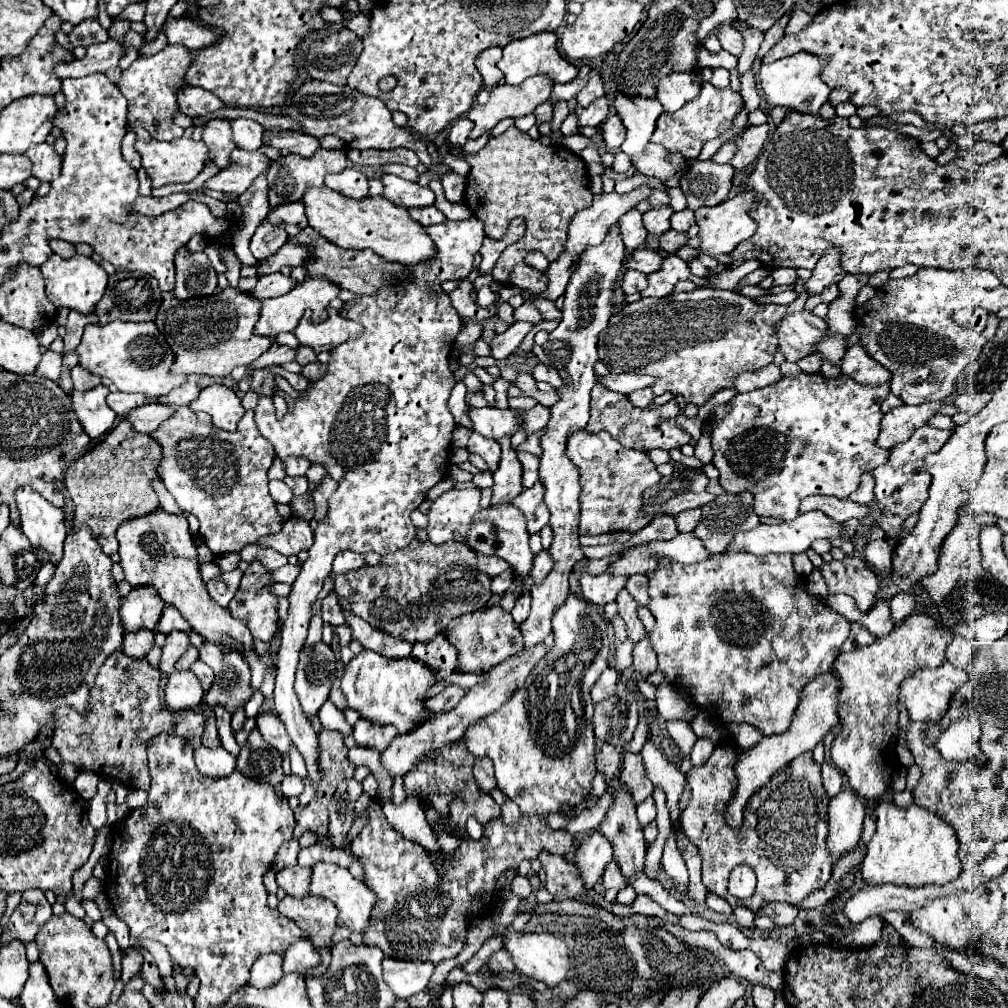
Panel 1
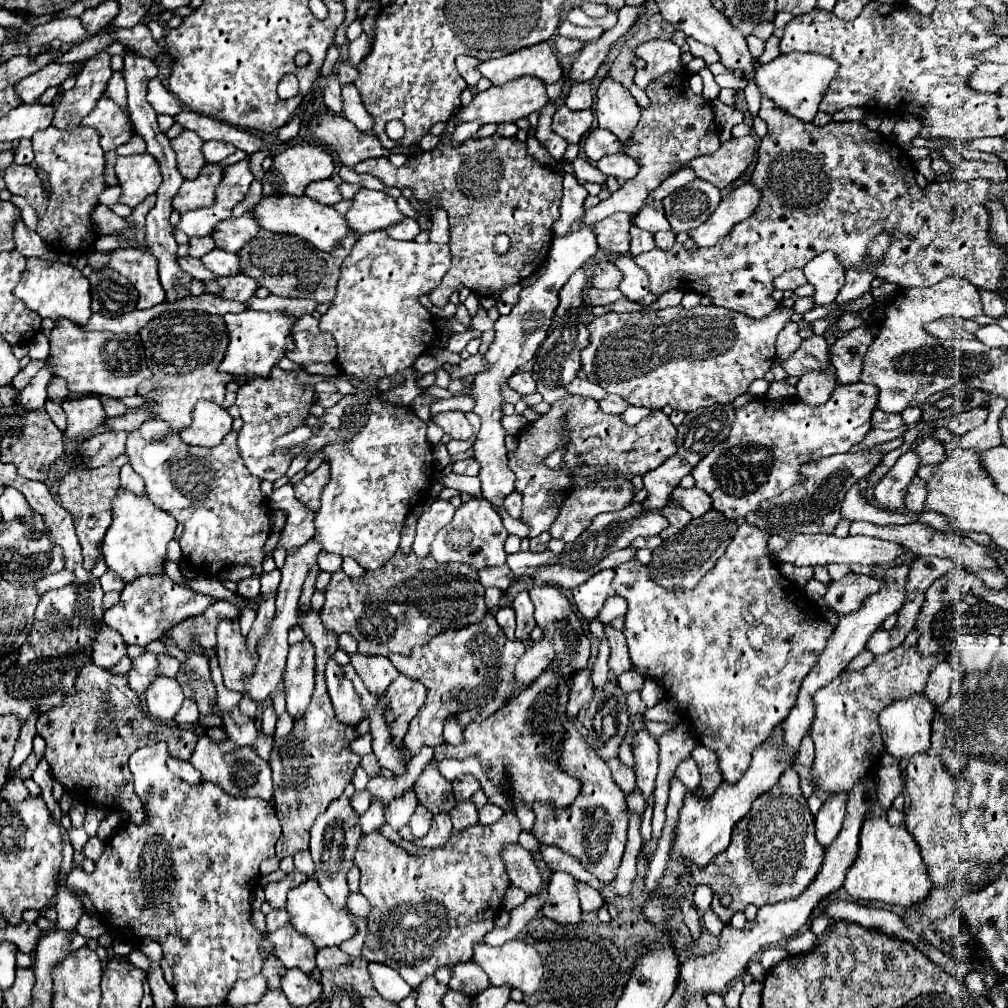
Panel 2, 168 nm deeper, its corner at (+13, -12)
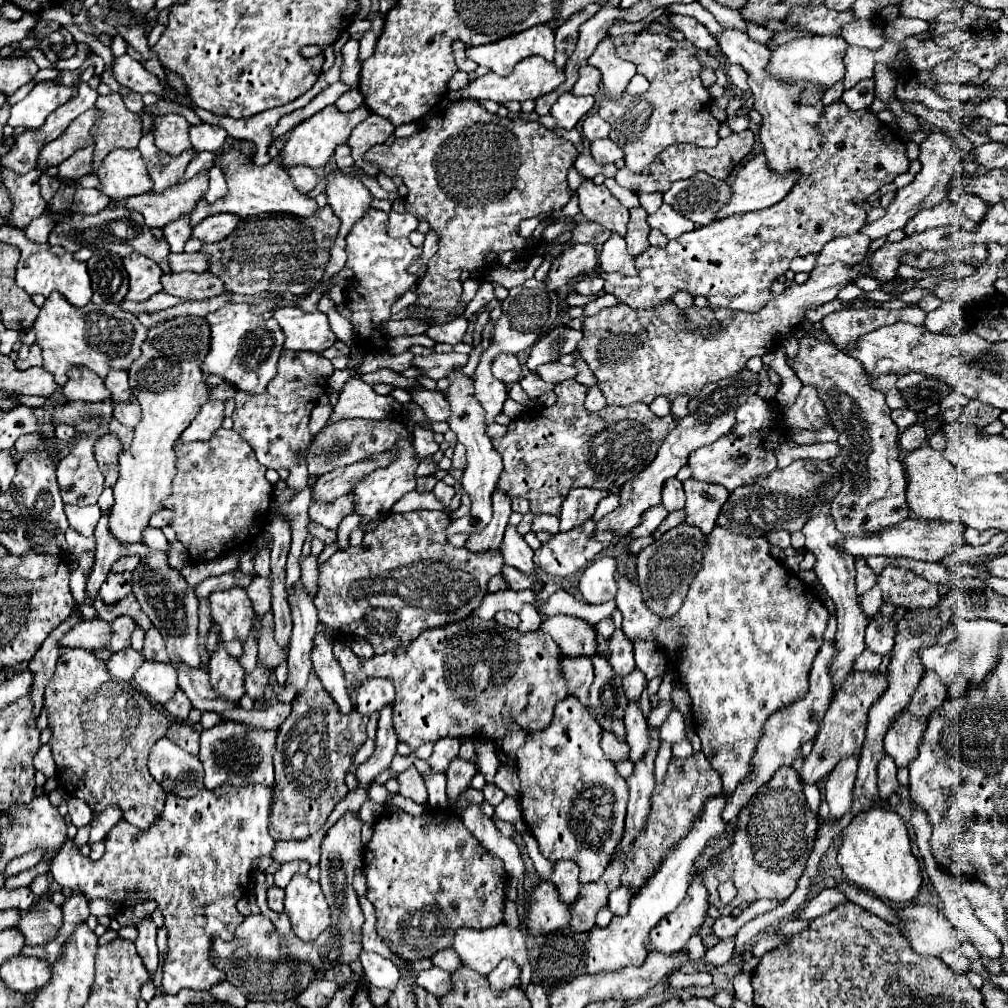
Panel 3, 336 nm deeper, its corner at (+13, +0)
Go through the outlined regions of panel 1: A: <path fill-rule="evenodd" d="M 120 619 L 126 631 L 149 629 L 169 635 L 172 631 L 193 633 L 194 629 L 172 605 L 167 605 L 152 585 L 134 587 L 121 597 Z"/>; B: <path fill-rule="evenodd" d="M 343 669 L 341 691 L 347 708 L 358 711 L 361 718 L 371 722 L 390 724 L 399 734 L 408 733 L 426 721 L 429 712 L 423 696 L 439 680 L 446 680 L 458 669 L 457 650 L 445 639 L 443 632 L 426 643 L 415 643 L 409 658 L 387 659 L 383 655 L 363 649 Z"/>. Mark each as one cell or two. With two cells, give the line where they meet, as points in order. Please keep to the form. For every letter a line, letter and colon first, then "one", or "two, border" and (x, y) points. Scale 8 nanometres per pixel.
A: two, border (165, 604), (155, 626), (156, 629)
B: two, border (409, 658), (418, 660), (427, 666), (439, 679)

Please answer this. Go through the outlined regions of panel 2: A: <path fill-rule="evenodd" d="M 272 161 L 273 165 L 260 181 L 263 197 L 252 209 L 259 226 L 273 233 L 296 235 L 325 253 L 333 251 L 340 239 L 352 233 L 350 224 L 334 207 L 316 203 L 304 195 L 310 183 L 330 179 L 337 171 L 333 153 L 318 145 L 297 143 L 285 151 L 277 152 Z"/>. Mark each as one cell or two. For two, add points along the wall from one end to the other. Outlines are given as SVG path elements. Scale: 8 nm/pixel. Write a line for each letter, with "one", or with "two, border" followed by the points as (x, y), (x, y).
A: two, border (303, 195), (297, 196), (285, 193), (275, 196), (263, 196)

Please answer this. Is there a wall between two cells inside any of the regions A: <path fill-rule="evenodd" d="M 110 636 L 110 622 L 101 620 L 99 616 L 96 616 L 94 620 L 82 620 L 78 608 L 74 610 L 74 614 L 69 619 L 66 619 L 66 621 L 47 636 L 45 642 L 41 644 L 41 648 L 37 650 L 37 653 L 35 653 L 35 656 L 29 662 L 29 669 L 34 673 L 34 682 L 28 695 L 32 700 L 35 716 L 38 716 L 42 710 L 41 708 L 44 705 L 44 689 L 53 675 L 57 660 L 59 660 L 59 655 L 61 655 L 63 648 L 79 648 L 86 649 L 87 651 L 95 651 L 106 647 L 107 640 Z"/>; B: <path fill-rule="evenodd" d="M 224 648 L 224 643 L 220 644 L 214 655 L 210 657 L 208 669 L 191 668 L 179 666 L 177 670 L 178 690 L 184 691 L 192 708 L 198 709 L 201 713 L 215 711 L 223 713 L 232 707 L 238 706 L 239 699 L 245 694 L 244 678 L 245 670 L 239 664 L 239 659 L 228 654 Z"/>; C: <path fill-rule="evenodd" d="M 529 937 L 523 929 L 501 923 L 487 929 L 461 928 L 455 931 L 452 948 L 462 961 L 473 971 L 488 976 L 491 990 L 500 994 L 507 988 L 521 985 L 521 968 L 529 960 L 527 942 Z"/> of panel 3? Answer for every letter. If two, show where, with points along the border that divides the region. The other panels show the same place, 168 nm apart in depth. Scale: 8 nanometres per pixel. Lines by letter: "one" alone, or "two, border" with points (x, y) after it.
A: two, border (82, 620), (76, 622), (62, 635), (58, 641), (58, 645), (62, 648)
B: two, border (207, 669), (209, 682), (214, 692), (220, 698), (226, 699), (235, 705)
C: two, border (520, 968), (510, 958), (506, 957), (488, 976)

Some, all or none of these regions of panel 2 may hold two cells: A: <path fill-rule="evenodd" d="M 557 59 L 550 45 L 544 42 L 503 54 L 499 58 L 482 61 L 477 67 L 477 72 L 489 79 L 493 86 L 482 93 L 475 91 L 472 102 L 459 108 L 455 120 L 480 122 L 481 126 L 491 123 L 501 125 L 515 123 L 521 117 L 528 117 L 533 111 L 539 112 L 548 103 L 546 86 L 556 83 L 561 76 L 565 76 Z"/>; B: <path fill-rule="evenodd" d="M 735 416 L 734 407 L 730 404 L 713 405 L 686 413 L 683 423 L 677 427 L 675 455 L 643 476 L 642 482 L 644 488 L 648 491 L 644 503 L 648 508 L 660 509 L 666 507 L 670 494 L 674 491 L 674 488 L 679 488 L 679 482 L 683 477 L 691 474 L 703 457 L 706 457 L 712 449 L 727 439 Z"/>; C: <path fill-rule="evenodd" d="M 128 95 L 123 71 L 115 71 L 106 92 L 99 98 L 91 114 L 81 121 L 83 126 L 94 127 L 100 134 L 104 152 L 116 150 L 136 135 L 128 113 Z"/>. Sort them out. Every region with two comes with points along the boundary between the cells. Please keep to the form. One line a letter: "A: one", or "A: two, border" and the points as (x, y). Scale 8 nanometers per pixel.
A: two, border (493, 86), (504, 84), (523, 75), (535, 76), (545, 86)
B: one
C: two, border (106, 91), (110, 98), (113, 98), (127, 110)

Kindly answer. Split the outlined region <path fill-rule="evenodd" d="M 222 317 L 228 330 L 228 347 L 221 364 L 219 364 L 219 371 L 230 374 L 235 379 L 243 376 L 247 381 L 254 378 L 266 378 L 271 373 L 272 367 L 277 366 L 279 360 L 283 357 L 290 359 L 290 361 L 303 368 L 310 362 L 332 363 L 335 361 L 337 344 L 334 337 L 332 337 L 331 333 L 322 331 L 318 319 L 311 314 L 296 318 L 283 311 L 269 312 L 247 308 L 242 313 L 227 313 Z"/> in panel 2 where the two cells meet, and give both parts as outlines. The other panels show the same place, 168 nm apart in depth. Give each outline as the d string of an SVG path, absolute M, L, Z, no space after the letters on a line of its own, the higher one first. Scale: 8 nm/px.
M247 308L242 313L227 313L223 320L228 330L228 347L219 371L238 379L245 377L247 381L254 378L266 378L277 366L286 352L295 347L291 329L295 326L296 317L283 311L257 311Z
M311 314L296 318L291 329L295 347L284 357L305 368L308 363L332 363L337 354L337 344L331 333L322 331L318 319Z

